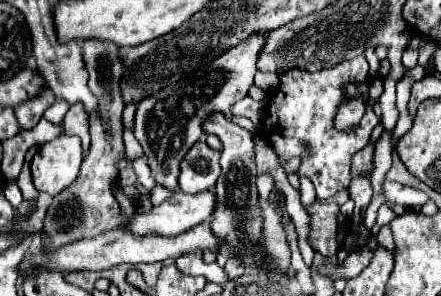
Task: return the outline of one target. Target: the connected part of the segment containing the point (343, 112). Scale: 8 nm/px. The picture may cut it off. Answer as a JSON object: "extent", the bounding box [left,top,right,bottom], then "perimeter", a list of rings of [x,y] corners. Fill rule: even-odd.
{"extent":[335,99,373,131],"perimeter":[[[351,99],[345,101],[337,107],[337,117],[335,117],[335,127],[341,131],[351,131],[361,120],[366,111],[367,104],[373,106],[372,101],[365,99]]]}

